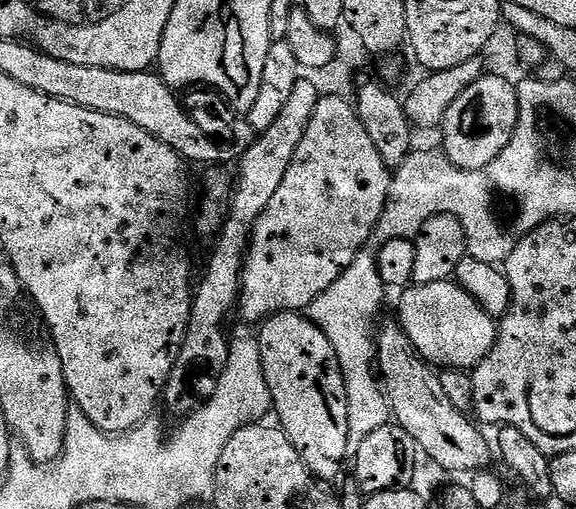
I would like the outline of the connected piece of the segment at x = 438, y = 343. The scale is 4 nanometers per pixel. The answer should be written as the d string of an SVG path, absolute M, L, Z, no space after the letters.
M457 282L433 283L423 287L411 285L398 299L397 322L402 324L408 341L419 355L438 351L446 369L473 369L484 361L498 337L496 319L488 314Z

